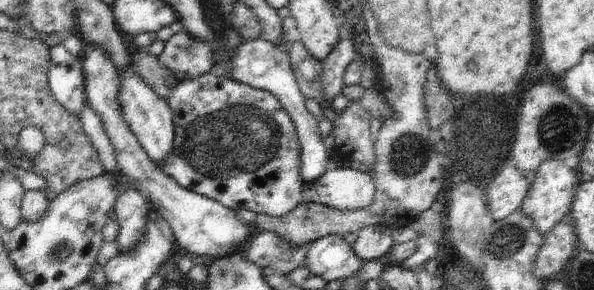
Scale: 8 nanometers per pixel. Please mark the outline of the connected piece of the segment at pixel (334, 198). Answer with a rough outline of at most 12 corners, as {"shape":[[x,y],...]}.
{"shape":[[327,170],[303,186],[301,202],[339,212],[369,208],[369,172]]}

